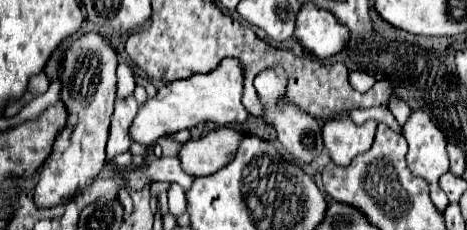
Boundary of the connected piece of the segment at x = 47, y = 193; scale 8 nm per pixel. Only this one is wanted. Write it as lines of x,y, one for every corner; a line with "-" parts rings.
95,31
81,35
65,49
61,73
61,103
65,103
69,117
53,143
49,159
45,159
43,163
43,171
35,187
37,207
53,207
71,201
93,179
97,179
101,167
105,165
105,143
109,137
113,101
117,95
115,69
117,49

